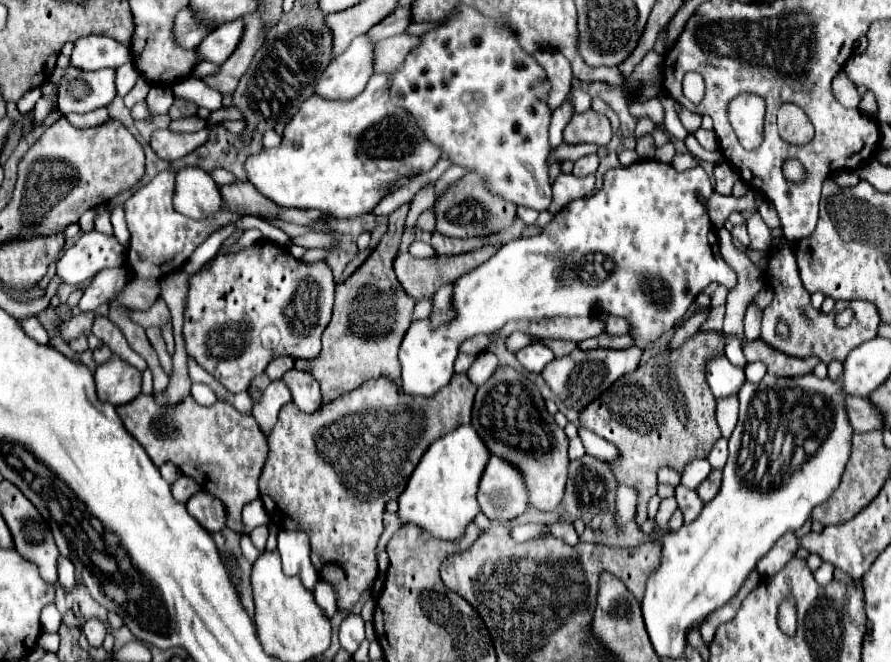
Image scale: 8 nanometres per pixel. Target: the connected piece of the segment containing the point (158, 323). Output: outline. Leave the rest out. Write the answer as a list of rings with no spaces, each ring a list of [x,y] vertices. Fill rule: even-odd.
[[[157,299],[157,303],[147,309],[147,311],[133,311],[131,313],[131,319],[135,323],[139,323],[144,329],[148,328],[150,325],[155,325],[155,327],[163,327],[165,323],[171,323],[171,313],[169,313],[169,307],[167,303],[163,303],[163,299]]]

